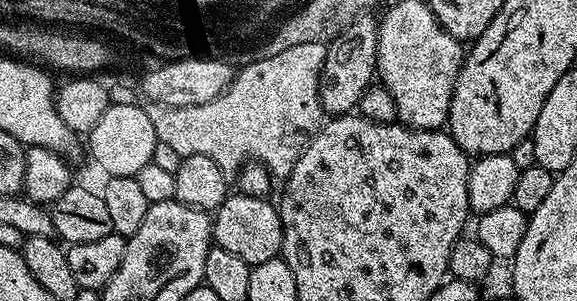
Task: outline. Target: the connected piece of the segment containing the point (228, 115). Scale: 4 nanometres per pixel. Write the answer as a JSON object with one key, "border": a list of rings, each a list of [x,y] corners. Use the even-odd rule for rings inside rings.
{"border":[[[302,43],[302,47],[290,47],[290,51],[281,51],[280,54],[270,55],[269,58],[241,64],[226,91],[210,99],[210,103],[194,107],[149,104],[147,110],[150,123],[154,123],[157,141],[166,143],[172,150],[178,151],[181,159],[190,155],[207,155],[229,175],[239,174],[249,163],[259,163],[273,178],[288,178],[302,151],[320,130],[322,118],[325,116],[325,111],[320,105],[320,72],[327,50],[327,45],[322,43]]]}

